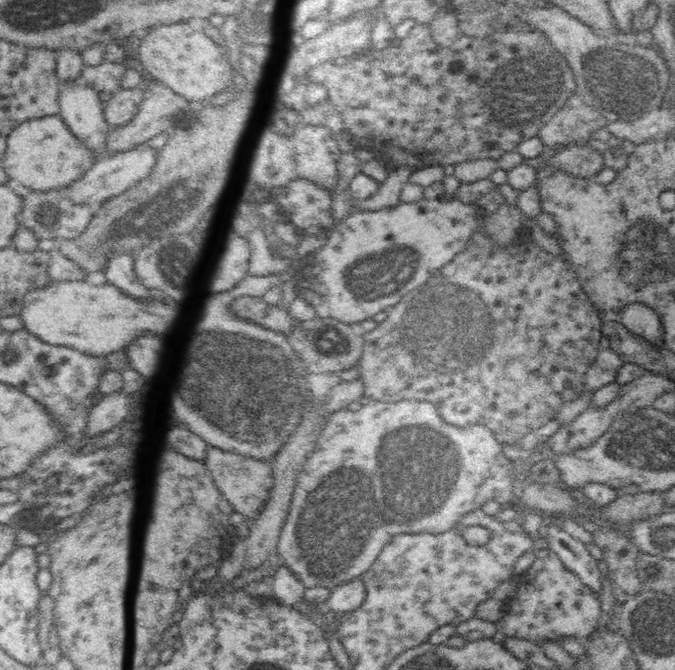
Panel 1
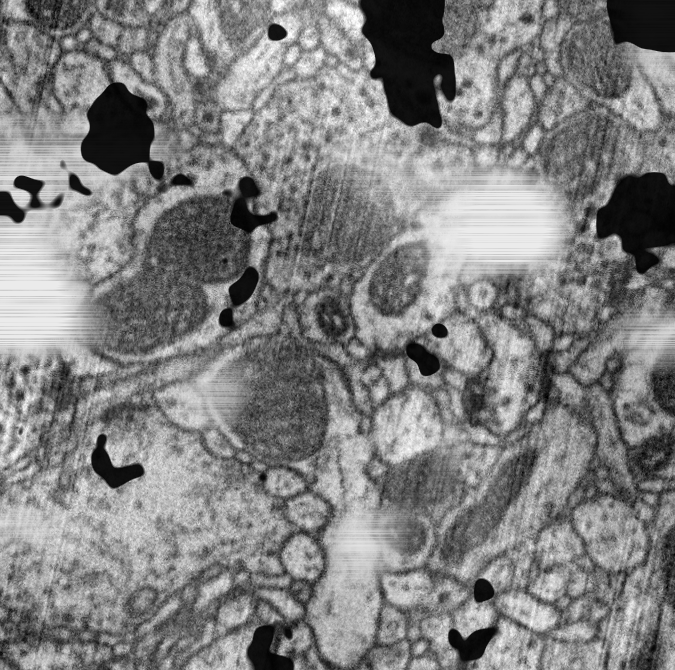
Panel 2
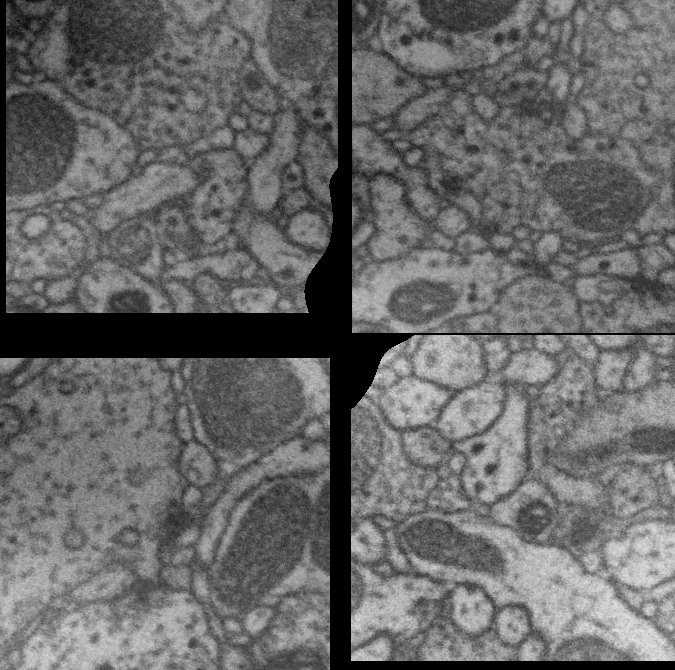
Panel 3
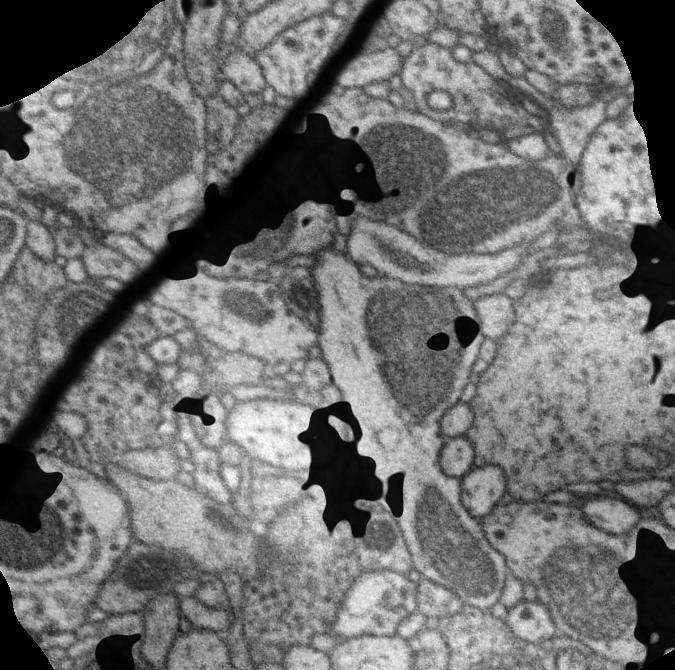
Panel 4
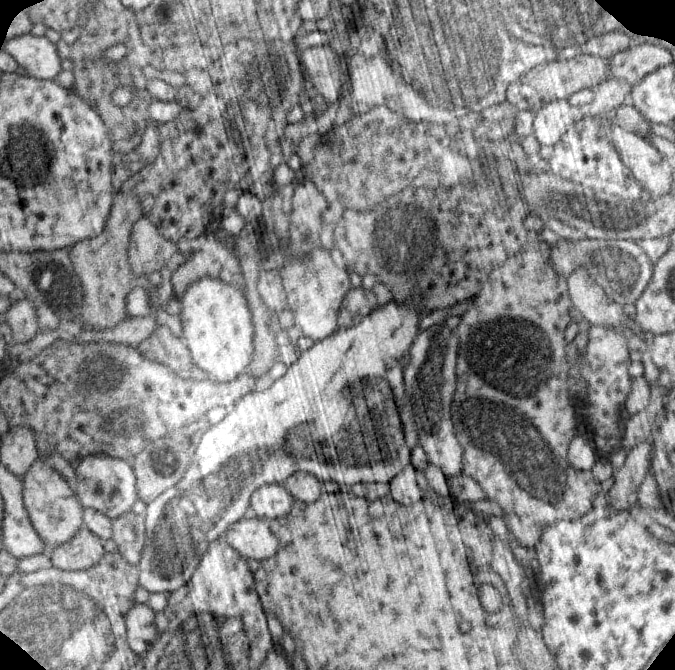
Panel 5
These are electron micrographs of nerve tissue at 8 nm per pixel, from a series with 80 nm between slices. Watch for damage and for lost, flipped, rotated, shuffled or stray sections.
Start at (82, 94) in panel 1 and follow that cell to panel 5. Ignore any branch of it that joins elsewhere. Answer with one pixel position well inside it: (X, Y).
(107, 485)

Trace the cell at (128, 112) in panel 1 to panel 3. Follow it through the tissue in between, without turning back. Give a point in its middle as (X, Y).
(531, 368)

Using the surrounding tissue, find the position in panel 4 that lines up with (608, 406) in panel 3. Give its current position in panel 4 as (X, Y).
(250, 584)

